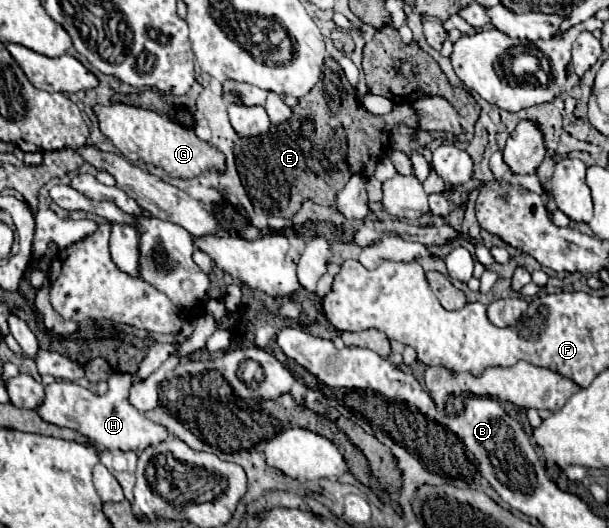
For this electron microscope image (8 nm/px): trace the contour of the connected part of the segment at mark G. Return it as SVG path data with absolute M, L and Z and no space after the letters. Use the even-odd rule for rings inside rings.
M111 102L111 104L95 104L93 112L97 116L103 136L107 136L129 162L145 162L161 166L167 174L179 178L193 178L207 168L223 170L225 166L225 156L207 142L199 140L191 128L183 128L171 122L167 116L161 116L153 110Z

